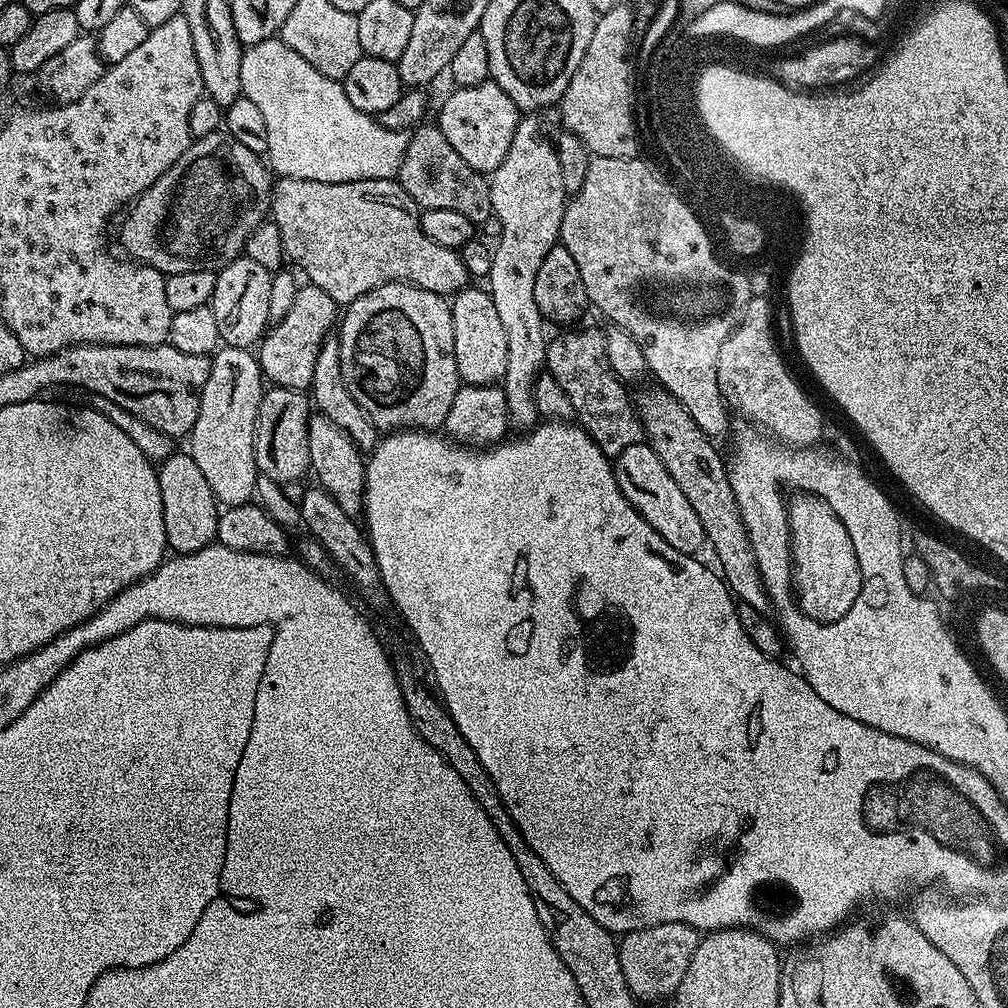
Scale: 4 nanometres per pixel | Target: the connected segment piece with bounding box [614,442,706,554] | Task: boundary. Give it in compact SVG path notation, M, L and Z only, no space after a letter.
M641 442L626 446L622 454L615 456L614 467L618 490L626 494L630 506L634 506L634 510L638 510L638 514L642 514L642 518L646 518L646 522L650 522L650 526L654 526L654 530L658 530L658 534L662 534L662 538L666 538L666 542L674 546L674 550L696 554L700 547L705 547L702 522L698 522L694 506L690 506L686 494L682 494L674 478L670 478L670 470L662 466L662 458L654 454L651 444Z

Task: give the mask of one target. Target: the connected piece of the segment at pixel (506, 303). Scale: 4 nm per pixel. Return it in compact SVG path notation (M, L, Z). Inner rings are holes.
M521 115L518 126L514 130L514 138L510 142L510 150L506 150L506 158L502 158L502 166L490 174L492 190L492 210L495 223L500 223L500 241L494 244L490 274L486 277L486 290L492 295L494 307L498 310L498 318L506 330L506 374L502 387L506 396L508 418L513 429L528 430L537 423L534 406L534 382L545 367L544 355L548 349L548 340L544 336L546 319L538 310L534 300L534 280L538 268L546 254L558 244L560 227L564 217L566 193L562 186L562 166L556 153L555 143L544 133L544 124L539 115Z

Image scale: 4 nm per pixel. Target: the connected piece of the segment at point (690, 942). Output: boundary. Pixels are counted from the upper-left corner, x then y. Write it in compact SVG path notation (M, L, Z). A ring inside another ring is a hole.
M662 922L658 926L623 933L618 940L621 968L636 1000L672 998L682 978L686 978L686 970L690 970L690 958L694 958L694 950L698 950L701 939L698 929L682 922Z

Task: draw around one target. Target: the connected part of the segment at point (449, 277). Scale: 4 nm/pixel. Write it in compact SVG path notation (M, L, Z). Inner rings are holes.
M280 178L275 181L272 190L270 220L271 223L278 226L278 230L282 234L282 246L284 247L285 257L287 257L291 263L293 260L293 262L297 264L295 267L299 269L301 273L304 271L305 274L308 275L308 277L306 277L307 283L318 286L322 290L326 290L326 294L330 294L330 298L334 298L337 305L340 306L347 306L354 303L362 294L366 294L370 290L374 290L383 284L402 284L407 282L418 286L422 290L430 290L434 294L445 298L461 292L463 288L469 287L470 284L470 277L466 266L462 262L459 251L455 248L438 246L438 242L430 242L430 238L426 238L426 234L422 234L418 205L404 193L403 186L395 179L355 180L354 182L338 182L337 184L331 184L330 182L314 182L313 180L303 180L302 178Z

